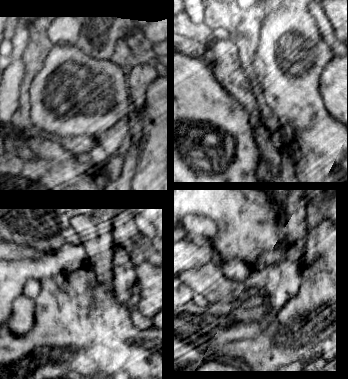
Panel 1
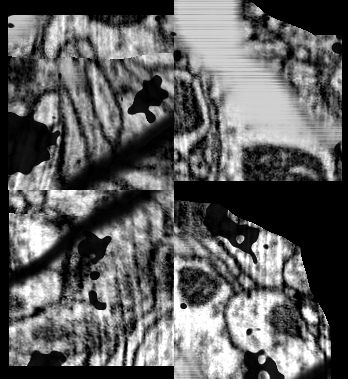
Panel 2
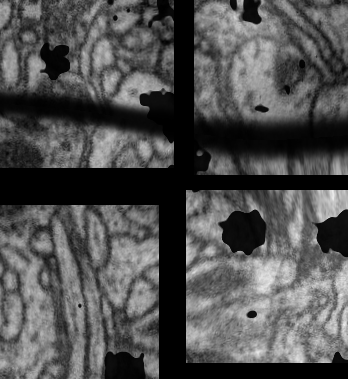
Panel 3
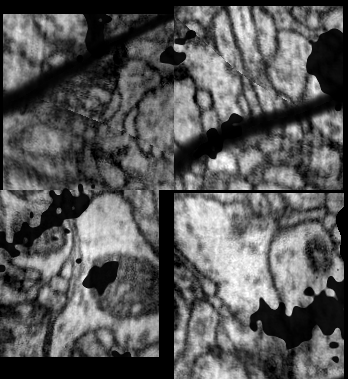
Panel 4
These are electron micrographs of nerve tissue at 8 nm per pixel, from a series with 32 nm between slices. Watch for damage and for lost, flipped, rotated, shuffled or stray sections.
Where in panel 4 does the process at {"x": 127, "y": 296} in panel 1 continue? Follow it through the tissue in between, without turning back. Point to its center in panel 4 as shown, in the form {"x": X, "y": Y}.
{"x": 267, "y": 30}

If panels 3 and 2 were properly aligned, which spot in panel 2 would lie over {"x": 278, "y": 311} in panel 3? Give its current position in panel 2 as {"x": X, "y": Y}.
{"x": 45, "y": 335}

